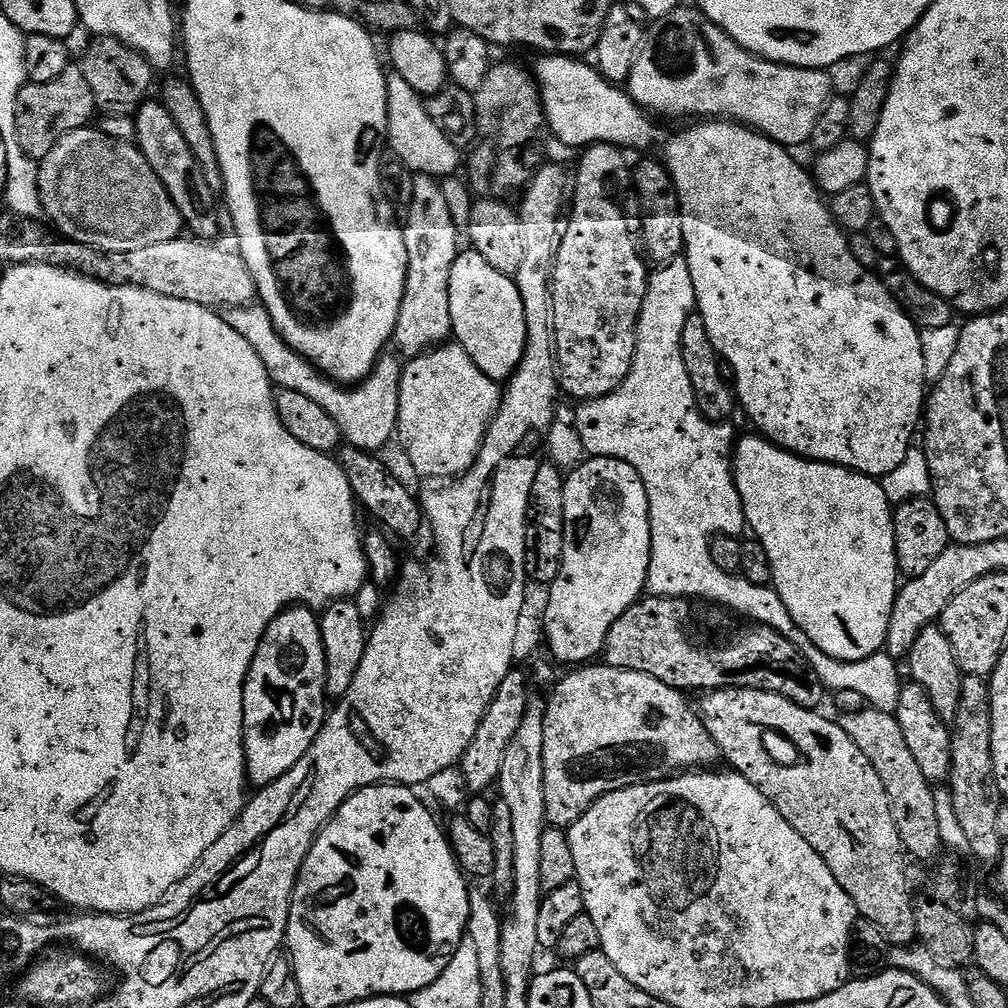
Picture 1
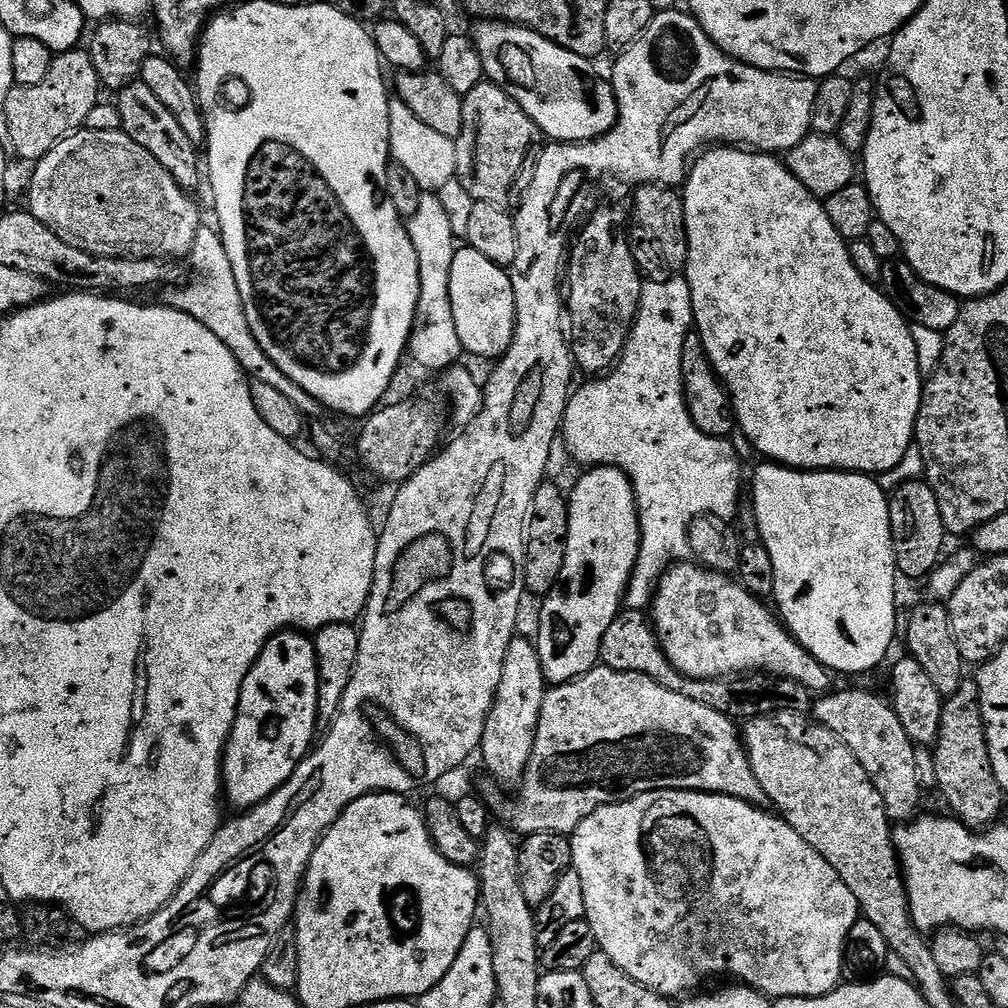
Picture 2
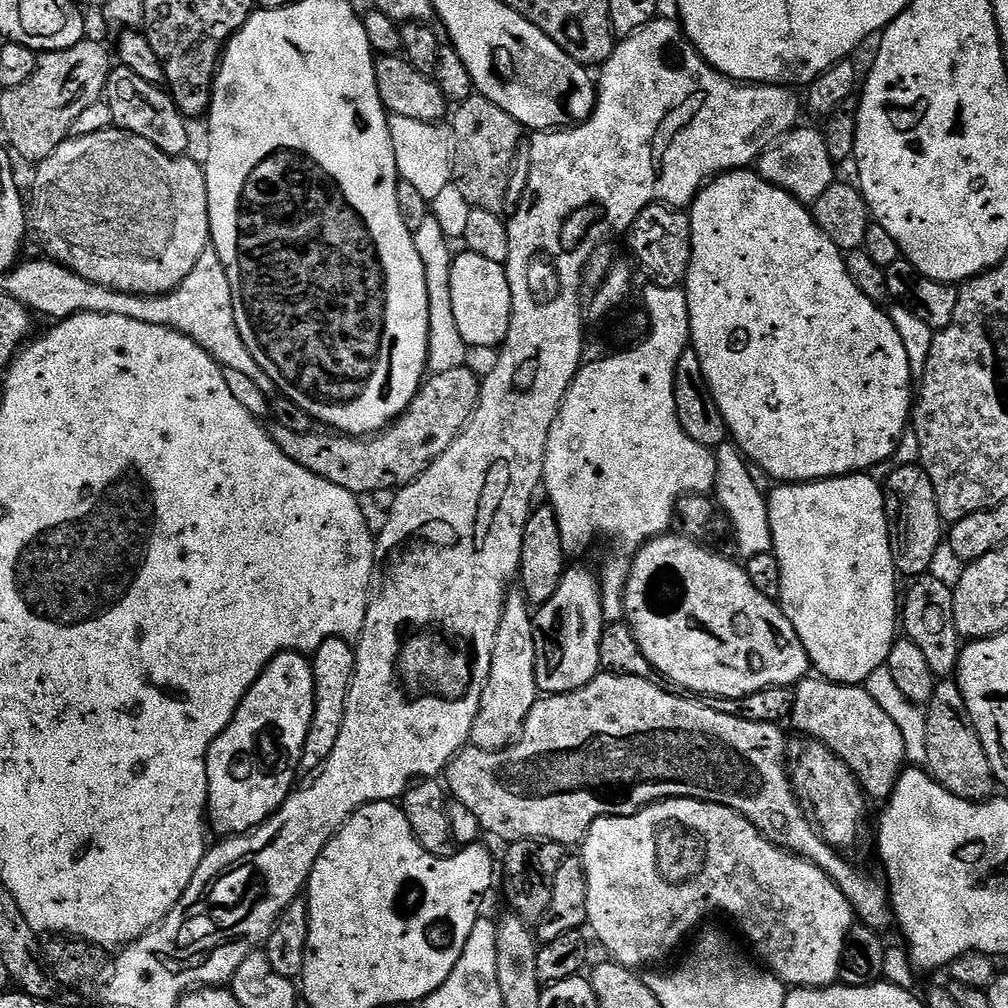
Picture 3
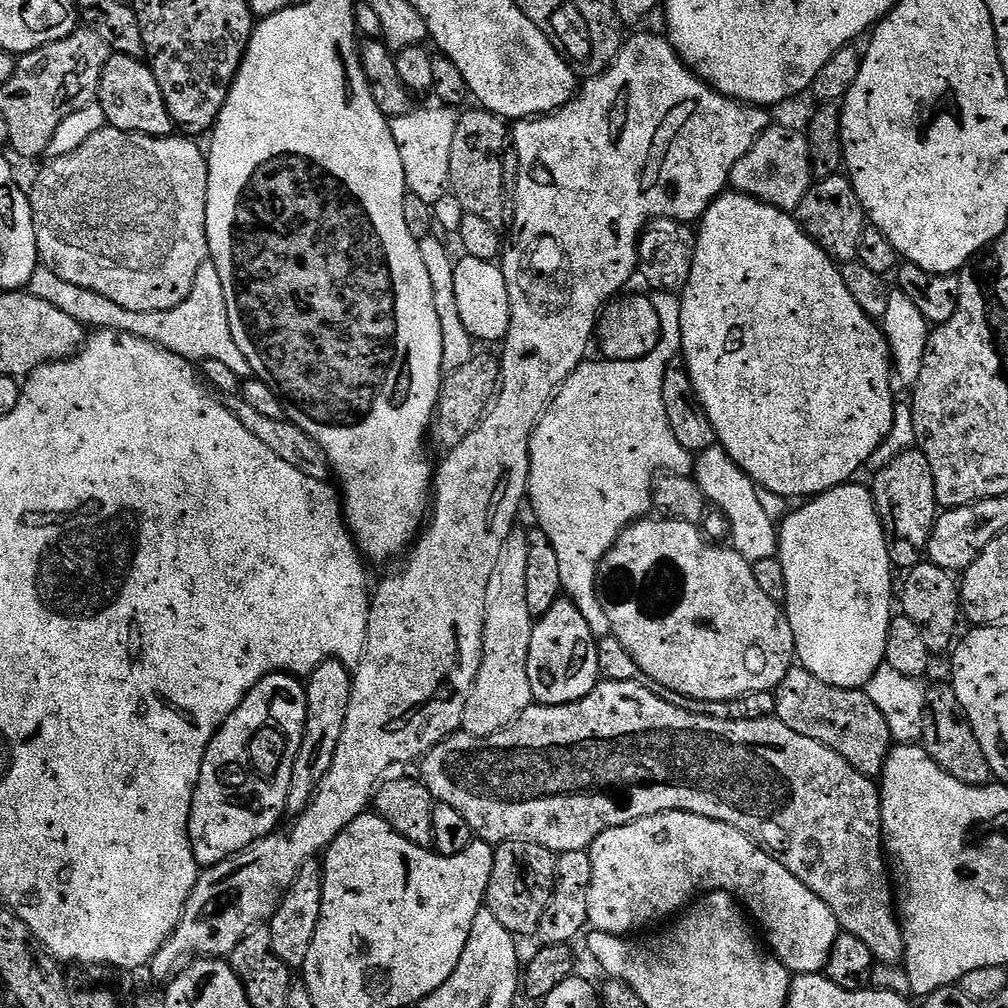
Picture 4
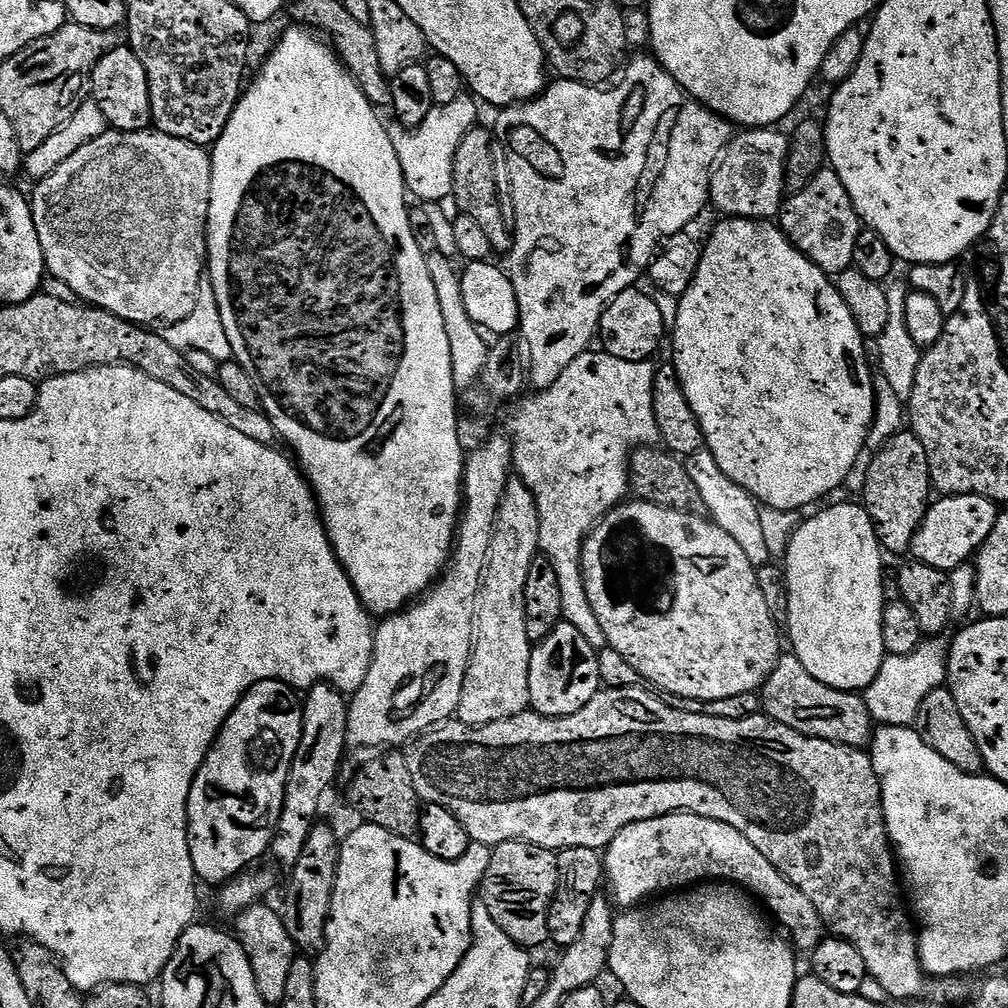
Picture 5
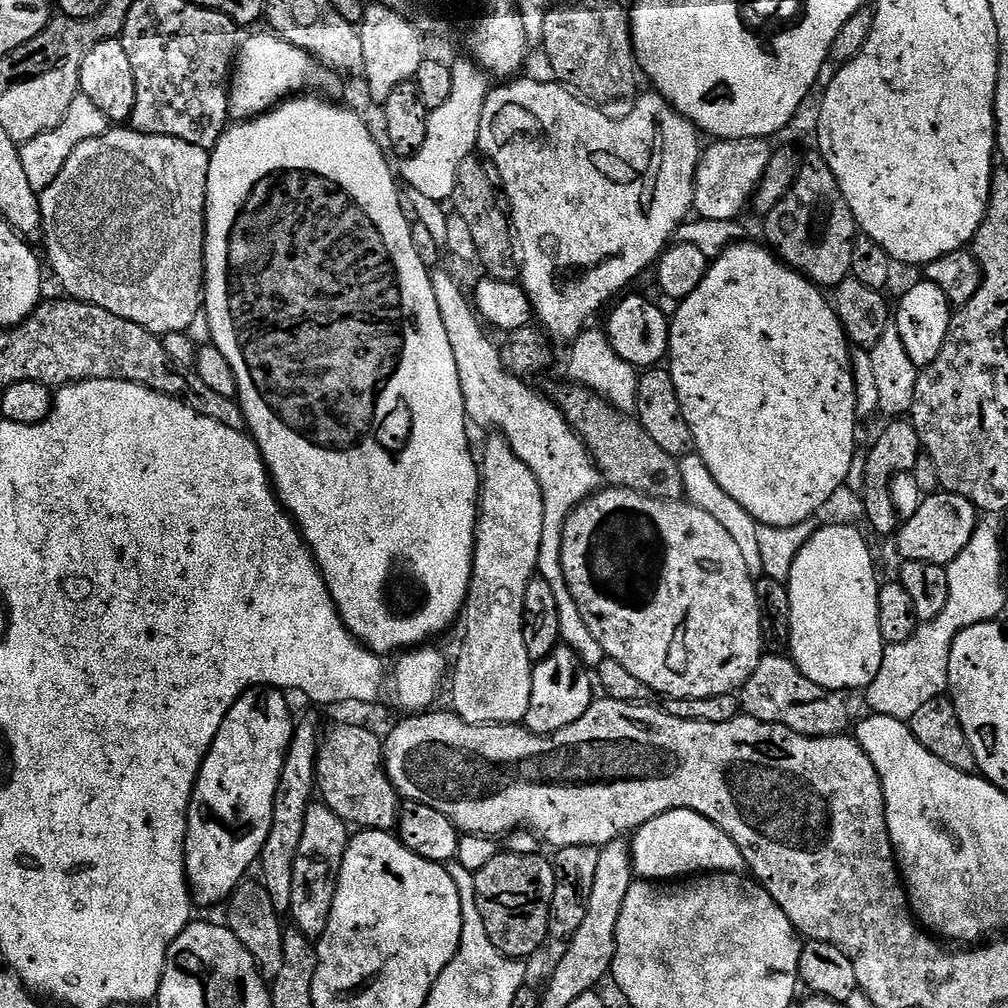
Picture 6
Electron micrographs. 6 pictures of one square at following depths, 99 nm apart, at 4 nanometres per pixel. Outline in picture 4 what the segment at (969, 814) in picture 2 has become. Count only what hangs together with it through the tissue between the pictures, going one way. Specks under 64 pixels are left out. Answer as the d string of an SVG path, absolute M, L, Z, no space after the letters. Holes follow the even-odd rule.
M951 683L931 685L926 694L924 721L920 735L922 747L926 754L946 774L958 778L963 784L986 784L993 779L990 762L986 762L986 754L982 754L982 746L978 746L978 738L974 738L974 730L958 702L958 694L954 694Z

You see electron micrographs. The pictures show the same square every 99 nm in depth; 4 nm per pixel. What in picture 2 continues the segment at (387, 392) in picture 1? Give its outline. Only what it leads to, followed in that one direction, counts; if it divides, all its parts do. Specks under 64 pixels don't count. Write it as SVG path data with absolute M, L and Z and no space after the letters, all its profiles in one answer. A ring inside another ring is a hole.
M201 226L198 230L190 253L191 260L196 267L196 277L189 284L180 282L175 286L165 287L162 297L164 307L182 310L182 314L190 314L190 318L202 322L206 330L210 330L228 347L230 354L234 354L234 358L252 380L266 382L277 388L302 410L313 407L314 402L308 397L306 390L302 390L298 382L286 378L286 374L266 356L266 350L262 350L262 346L256 341L254 330L250 328L247 318L246 306L242 302L242 294L238 291L238 281L234 278L234 266L230 266L230 254L226 254L224 237L215 227Z

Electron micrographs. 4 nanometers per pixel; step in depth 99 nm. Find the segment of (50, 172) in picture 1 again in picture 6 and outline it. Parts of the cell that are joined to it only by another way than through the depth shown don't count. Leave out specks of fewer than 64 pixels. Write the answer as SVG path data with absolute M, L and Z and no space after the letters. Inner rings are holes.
M128 126L113 127L98 138L90 138L90 142L82 142L74 154L70 154L66 166L62 166L62 174L50 182L44 192L39 193L40 213L42 214L42 245L48 251L48 260L52 263L52 272L60 279L67 295L74 300L81 300L94 306L102 306L102 310L110 310L110 314L118 314L118 318L126 318L130 322L138 322L146 330L163 338L171 332L188 332L202 314L204 306L204 215L208 205L208 161L210 152L207 148L199 148L190 142L182 142L169 136L151 136L142 134Z

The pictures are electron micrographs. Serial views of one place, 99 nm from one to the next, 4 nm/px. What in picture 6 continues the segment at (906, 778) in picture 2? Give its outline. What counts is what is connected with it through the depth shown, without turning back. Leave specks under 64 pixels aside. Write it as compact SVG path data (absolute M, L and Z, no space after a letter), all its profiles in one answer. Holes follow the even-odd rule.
M784 654L764 655L738 695L743 715L763 724L781 724L803 736L839 736L849 731L845 697L810 682L795 660Z

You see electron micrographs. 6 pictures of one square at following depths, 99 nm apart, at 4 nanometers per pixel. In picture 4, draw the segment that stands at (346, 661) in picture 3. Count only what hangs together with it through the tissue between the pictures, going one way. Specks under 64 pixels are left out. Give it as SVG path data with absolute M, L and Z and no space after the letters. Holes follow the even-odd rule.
M337 660L322 662L306 678L306 726L302 734L302 746L298 746L298 758L294 758L294 774L290 778L288 791L288 812L299 814L306 810L312 796L318 790L322 778L330 770L330 762L334 762L334 750L338 750L338 738L342 738L342 730L346 722L346 710L350 710L350 694L352 693L353 673L349 665Z

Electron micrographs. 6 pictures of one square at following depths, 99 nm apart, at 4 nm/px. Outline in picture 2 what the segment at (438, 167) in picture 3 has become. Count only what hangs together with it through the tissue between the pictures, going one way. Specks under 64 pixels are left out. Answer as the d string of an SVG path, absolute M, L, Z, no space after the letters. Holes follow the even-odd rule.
M395 98L389 99L390 110L390 146L392 147L391 159L402 166L418 182L418 186L425 193L436 194L448 183L456 180L456 142L446 134L438 134L426 122L421 122L410 111L406 102Z

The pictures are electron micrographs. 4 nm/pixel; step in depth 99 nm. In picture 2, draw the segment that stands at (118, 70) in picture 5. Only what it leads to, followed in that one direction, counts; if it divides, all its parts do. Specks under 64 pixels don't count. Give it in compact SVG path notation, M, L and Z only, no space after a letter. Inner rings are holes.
M142 82L127 84L126 87L119 89L118 96L122 131L130 138L134 138L138 146L146 146L146 150L150 150L150 154L154 154L154 158L158 158L158 162L162 162L162 166L170 170L174 182L178 182L185 192L195 193L194 190L199 186L200 180L202 184L202 156L201 153L200 156L196 153L199 152L197 145L192 144L190 138L186 138L182 126L178 126L178 118L174 118L174 114L170 114L170 110L166 110L161 100L151 92L150 86Z

